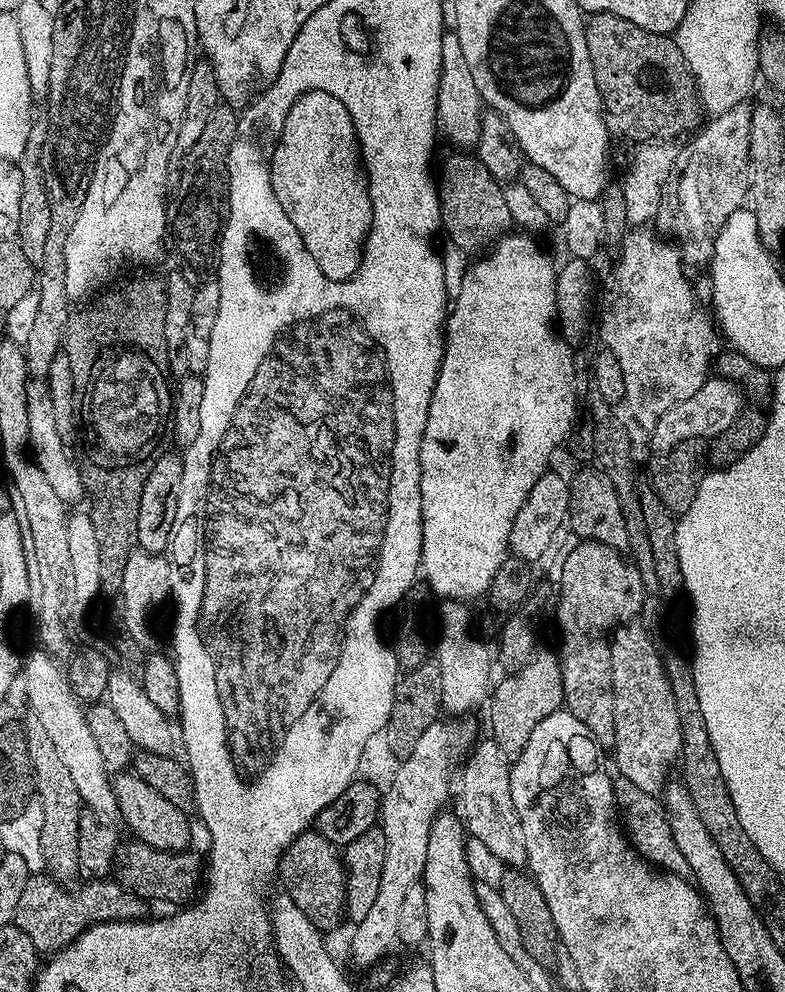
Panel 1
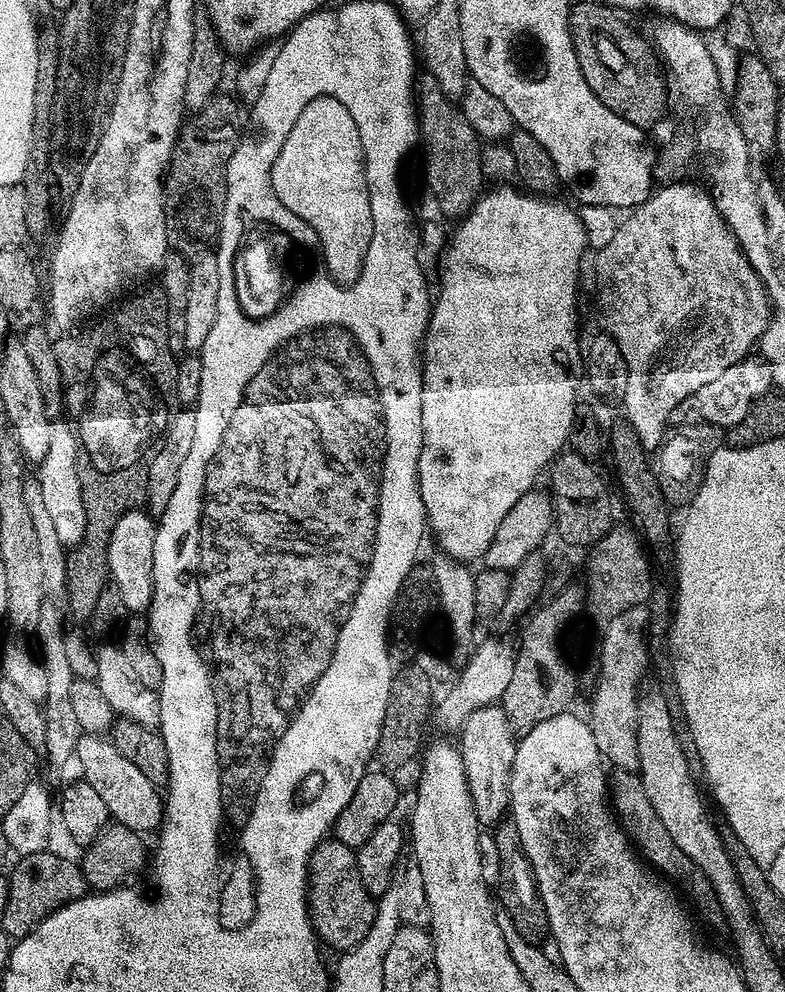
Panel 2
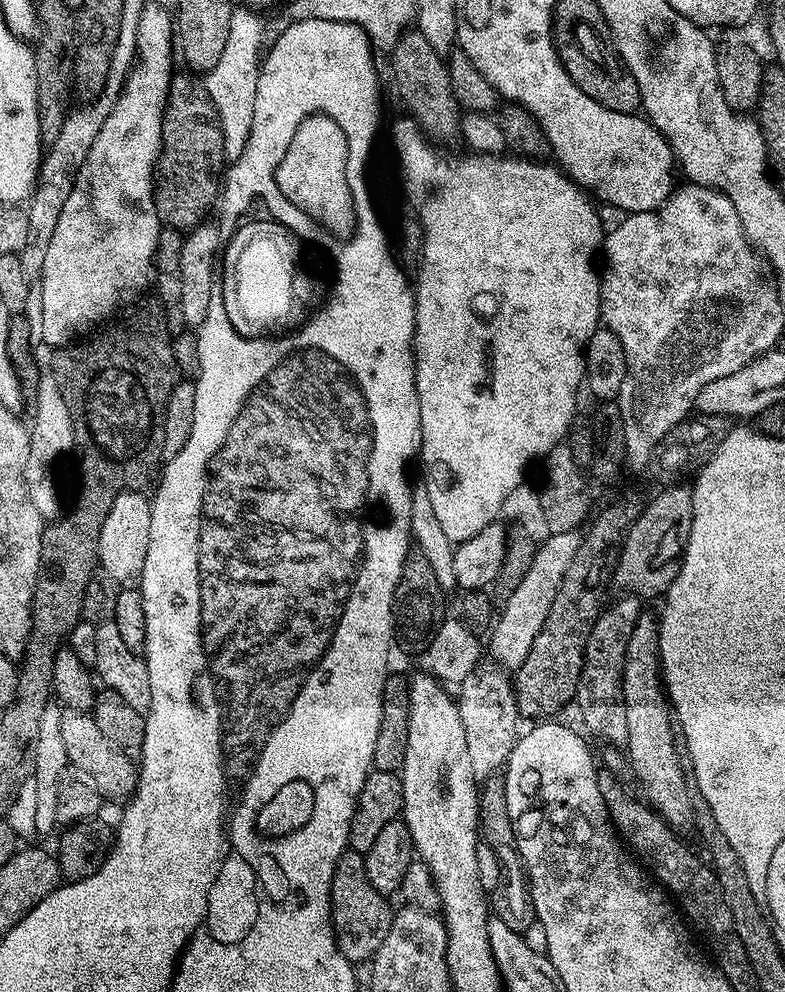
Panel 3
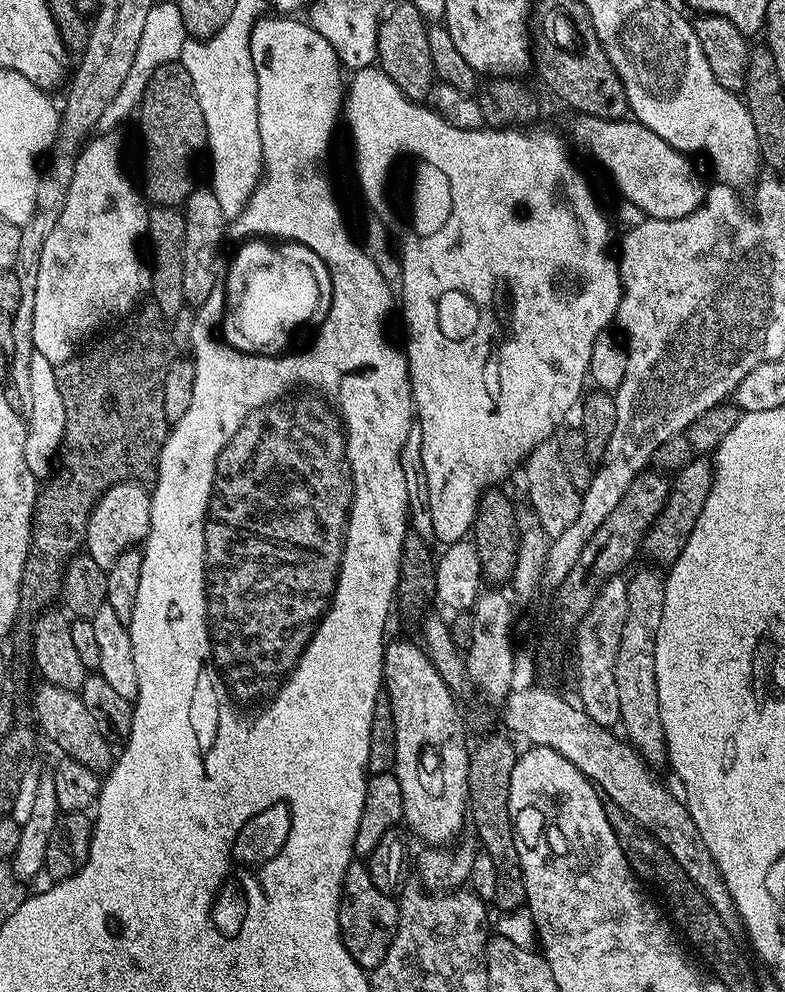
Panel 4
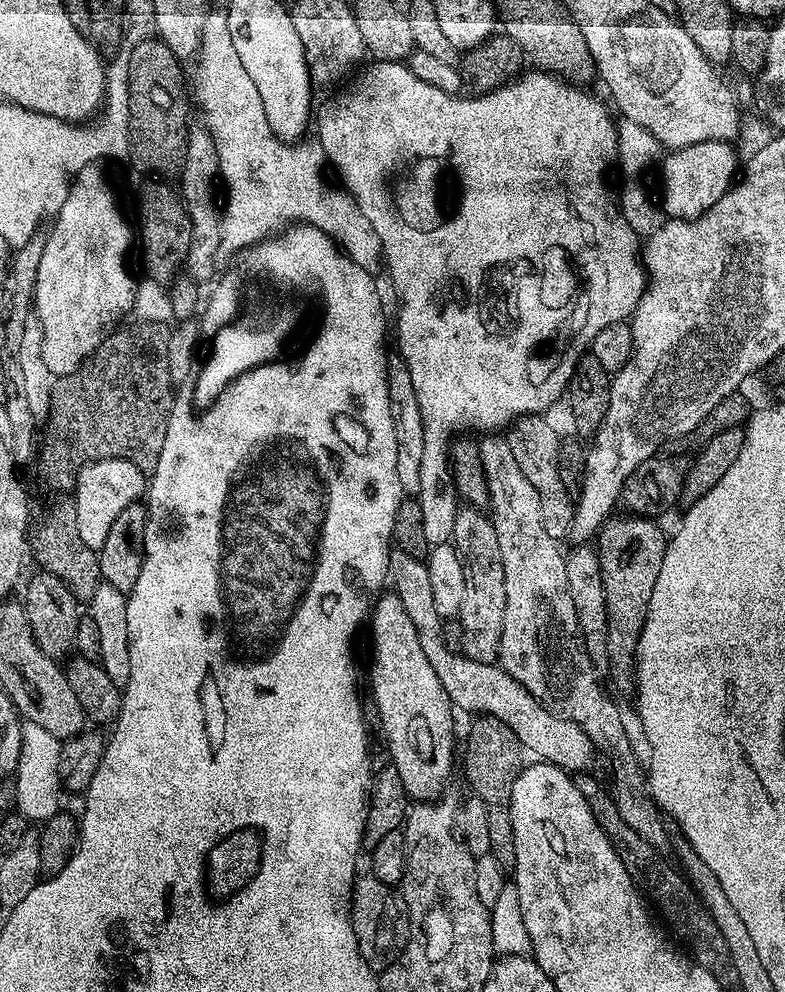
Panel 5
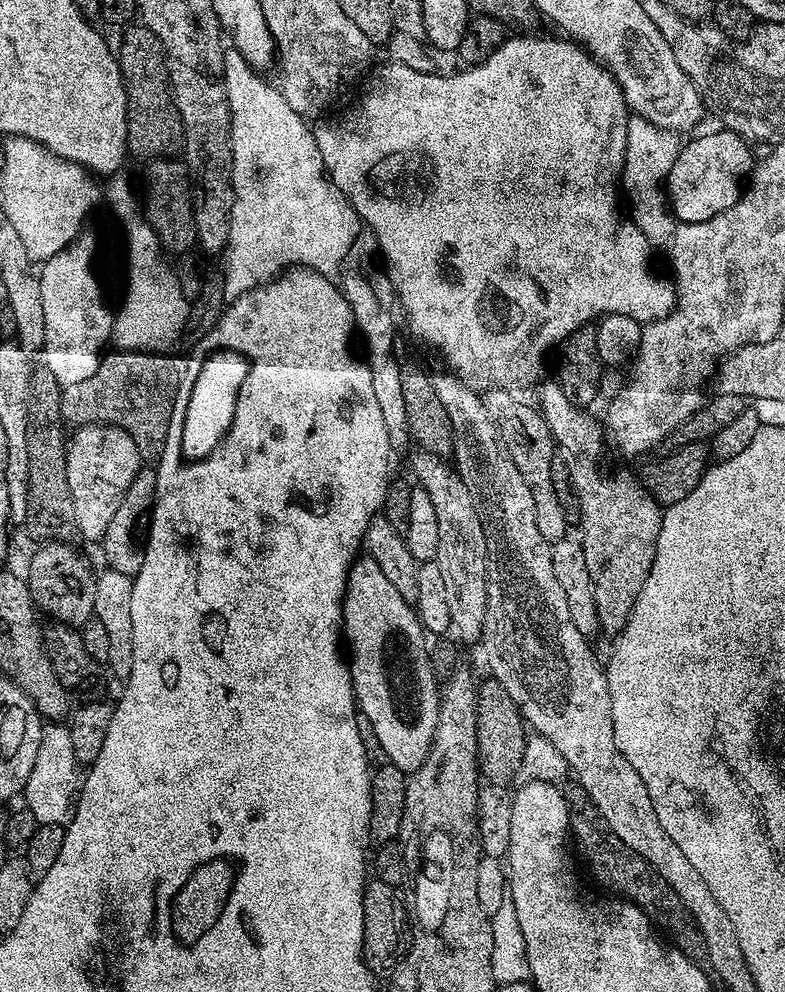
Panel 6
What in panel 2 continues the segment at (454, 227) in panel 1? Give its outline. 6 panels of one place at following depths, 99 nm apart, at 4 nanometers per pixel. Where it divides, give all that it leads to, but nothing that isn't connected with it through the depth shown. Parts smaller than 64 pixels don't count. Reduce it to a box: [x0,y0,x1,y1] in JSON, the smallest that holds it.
[416,74,486,218]

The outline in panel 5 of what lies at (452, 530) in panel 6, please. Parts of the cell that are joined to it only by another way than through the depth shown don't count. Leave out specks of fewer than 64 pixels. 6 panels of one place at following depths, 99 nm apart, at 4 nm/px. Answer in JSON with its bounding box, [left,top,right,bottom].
[451,506,506,664]

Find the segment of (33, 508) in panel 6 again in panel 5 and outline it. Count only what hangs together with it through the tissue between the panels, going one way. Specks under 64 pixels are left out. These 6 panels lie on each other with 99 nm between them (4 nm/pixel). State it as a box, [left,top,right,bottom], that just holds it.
[30,498,100,602]

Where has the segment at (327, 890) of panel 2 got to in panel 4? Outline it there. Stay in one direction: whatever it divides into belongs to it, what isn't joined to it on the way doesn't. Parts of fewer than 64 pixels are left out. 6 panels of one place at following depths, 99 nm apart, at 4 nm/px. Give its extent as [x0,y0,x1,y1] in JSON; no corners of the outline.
[340,862,399,970]

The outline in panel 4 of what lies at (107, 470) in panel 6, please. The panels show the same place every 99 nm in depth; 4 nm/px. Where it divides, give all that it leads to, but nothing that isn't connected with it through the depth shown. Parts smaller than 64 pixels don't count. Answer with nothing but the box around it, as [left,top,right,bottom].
[84,482,152,569]

